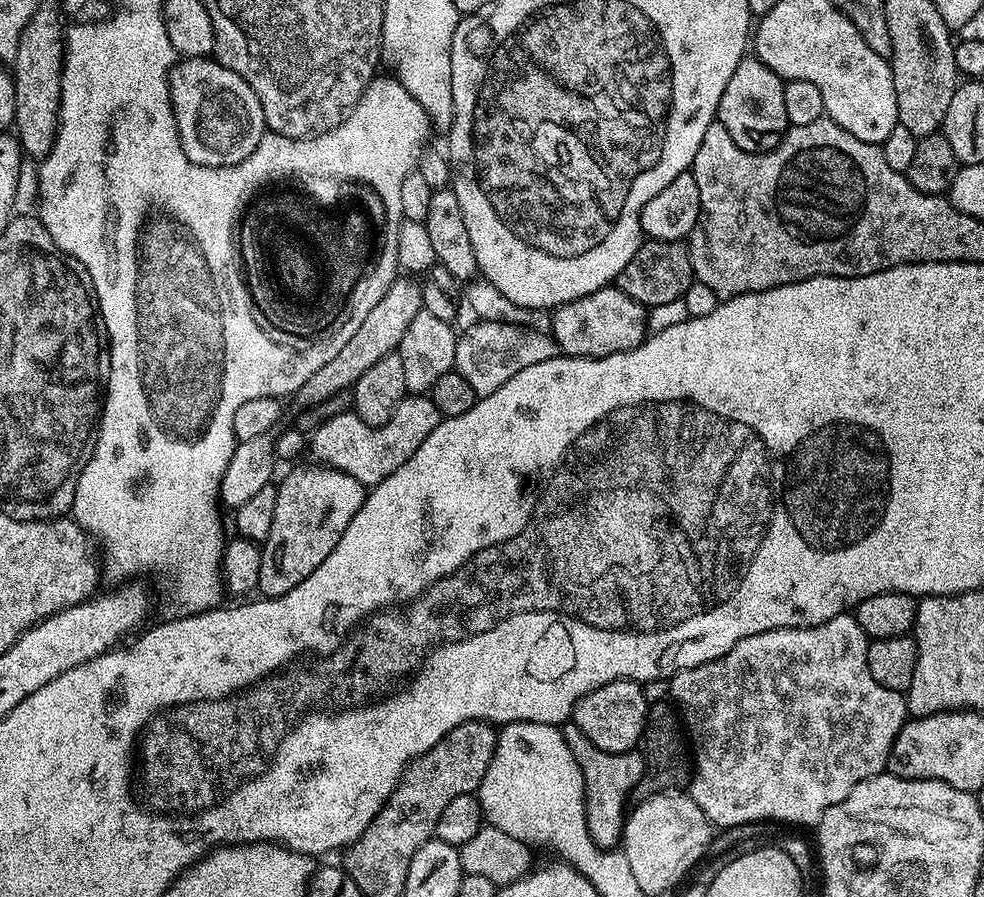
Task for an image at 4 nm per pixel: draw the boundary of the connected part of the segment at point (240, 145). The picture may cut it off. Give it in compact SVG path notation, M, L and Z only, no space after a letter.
M189 56L177 59L168 74L168 93L172 99L172 109L182 150L186 158L190 158L190 162L198 166L229 168L240 164L254 151L266 131L262 106L254 90L250 90L247 82L238 74L234 74L234 70L222 66L214 58Z

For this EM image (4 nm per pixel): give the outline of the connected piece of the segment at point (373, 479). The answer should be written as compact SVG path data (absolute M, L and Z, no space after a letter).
M408 394L405 395L398 406L394 406L394 414L382 426L366 426L362 418L356 416L355 411L349 410L338 414L328 421L322 422L314 433L316 440L315 459L321 464L326 464L330 468L337 468L350 478L354 478L365 486L375 486L381 484L430 434L434 434L436 427L440 425L442 417L438 406L434 406L431 395L428 394Z

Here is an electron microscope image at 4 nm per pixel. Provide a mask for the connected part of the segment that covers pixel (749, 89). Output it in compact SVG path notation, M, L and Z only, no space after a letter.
M746 58L730 74L726 90L722 90L722 102L718 102L716 120L734 138L734 142L747 152L768 152L778 142L782 142L784 133L790 125L786 116L785 81L770 66L755 58Z

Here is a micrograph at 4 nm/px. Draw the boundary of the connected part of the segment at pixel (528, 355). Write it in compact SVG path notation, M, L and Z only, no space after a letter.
M489 320L472 322L464 333L459 333L456 346L455 371L460 372L466 382L470 382L478 398L494 394L494 390L498 390L498 386L506 386L514 374L530 366L538 366L538 362L553 360L558 354L556 341L547 331Z

